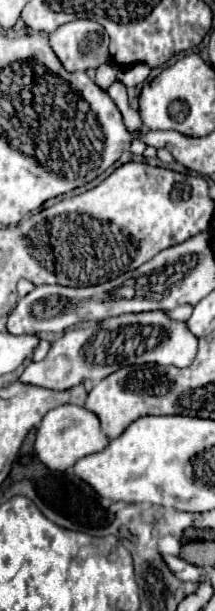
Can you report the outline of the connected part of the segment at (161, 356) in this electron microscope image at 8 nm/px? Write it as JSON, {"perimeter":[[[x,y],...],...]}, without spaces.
{"perimeter":[[[167,311],[117,315],[101,321],[101,325],[97,323],[85,329],[65,331],[65,335],[51,345],[47,357],[43,361],[31,361],[17,381],[45,389],[65,391],[77,387],[85,379],[93,379],[97,383],[127,365],[159,363],[189,367],[189,363],[193,363],[197,355],[197,341],[199,339],[189,331],[187,323],[177,323],[169,319]]]}

